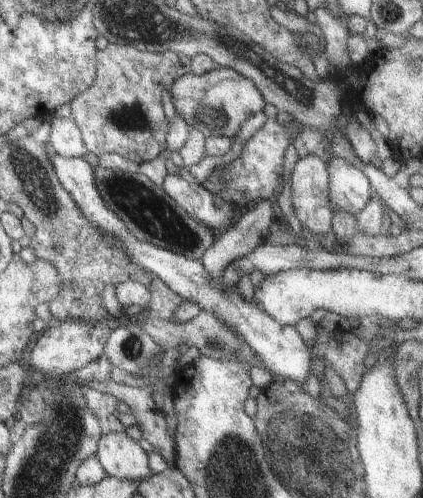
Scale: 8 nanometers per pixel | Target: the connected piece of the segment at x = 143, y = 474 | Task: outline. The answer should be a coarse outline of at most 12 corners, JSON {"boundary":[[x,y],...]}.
{"boundary":[[109,432],[96,456],[107,475],[148,478],[148,454],[126,432]]}

